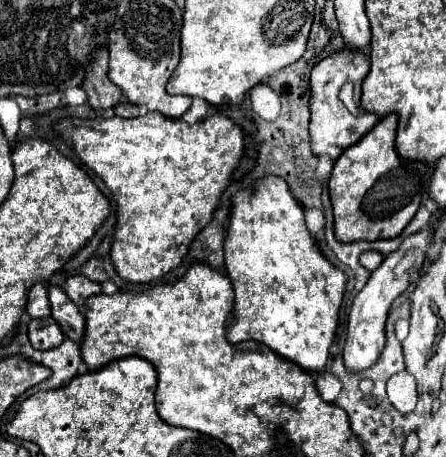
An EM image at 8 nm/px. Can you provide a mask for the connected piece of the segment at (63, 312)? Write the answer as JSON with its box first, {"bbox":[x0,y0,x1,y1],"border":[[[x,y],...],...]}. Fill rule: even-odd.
{"bbox":[49,286,85,342],"border":[[[49,286],[49,302],[51,302],[51,316],[63,328],[65,336],[73,342],[81,342],[85,336],[85,316],[83,312],[69,300],[63,288]]]}

